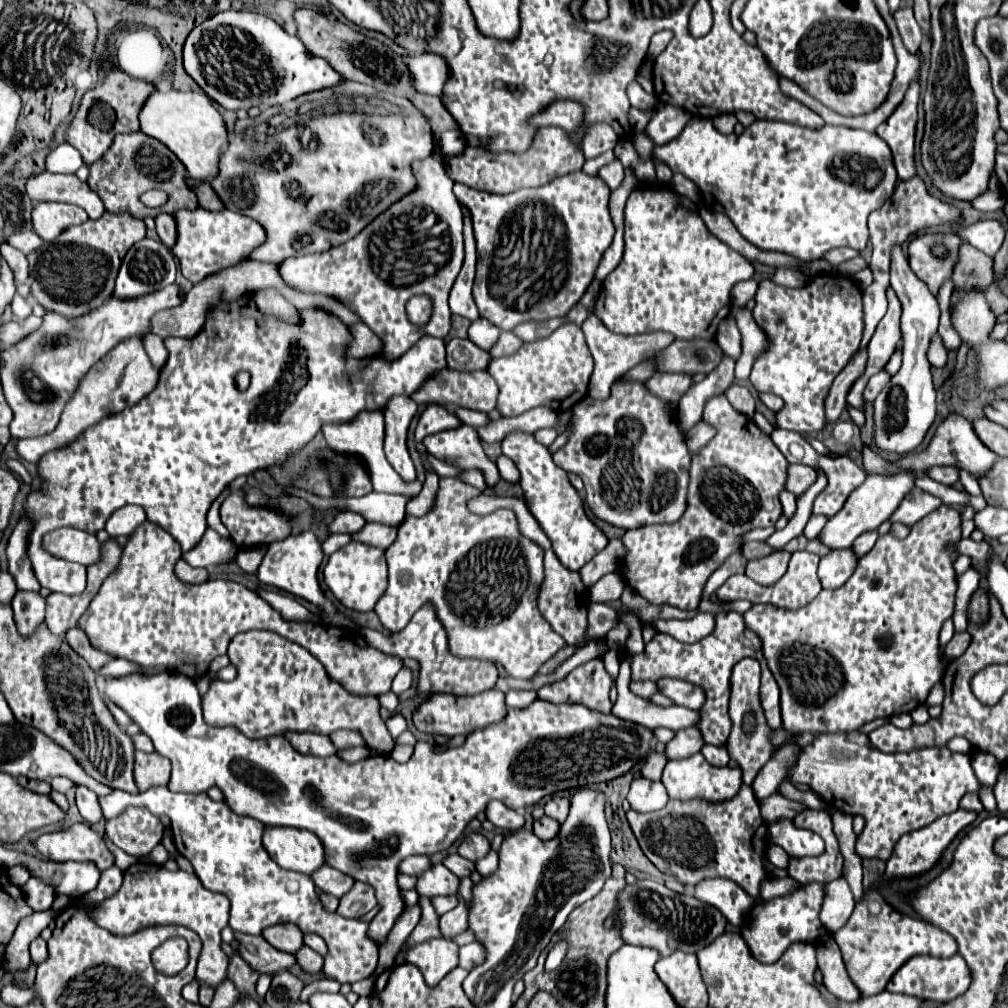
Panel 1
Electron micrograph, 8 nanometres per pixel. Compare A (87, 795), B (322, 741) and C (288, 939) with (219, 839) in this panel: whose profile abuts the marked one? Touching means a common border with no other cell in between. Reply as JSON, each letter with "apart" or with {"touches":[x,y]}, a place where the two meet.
{"A":{"touches":[100,808]},"B":"apart","C":{"touches":[283,922]}}

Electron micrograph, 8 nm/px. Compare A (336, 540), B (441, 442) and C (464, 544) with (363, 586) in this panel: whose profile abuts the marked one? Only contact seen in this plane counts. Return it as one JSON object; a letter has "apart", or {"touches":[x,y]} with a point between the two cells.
{"A":{"touches":[341,547]},"B":"apart","C":{"touches":[387,580]}}

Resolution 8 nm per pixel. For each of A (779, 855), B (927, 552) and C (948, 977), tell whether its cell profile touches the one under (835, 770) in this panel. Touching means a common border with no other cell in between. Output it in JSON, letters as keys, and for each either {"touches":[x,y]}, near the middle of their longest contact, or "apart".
{"A":"apart","B":{"touches":[836,732]},"C":"apart"}

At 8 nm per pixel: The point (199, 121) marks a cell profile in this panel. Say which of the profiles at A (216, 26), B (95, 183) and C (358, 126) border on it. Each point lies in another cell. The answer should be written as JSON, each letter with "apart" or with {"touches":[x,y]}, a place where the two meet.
{"A":{"touches":[210,97]},"B":{"touches":[168,148]},"C":{"touches":[219,159]}}

